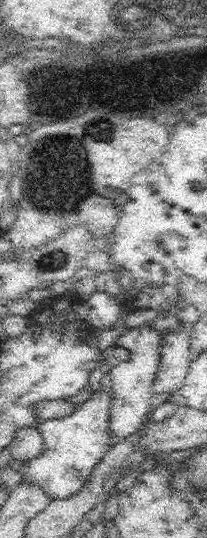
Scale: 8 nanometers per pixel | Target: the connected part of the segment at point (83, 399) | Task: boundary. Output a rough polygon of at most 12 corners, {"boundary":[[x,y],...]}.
{"boundary":[[111,391],[70,399],[39,426],[46,452],[20,471],[54,498],[109,451]]}

